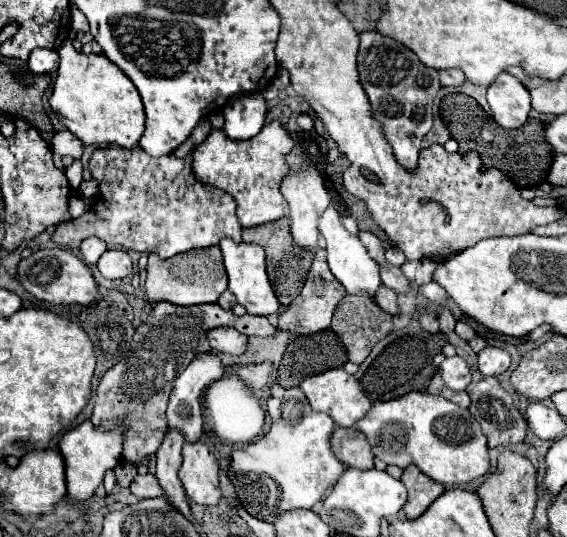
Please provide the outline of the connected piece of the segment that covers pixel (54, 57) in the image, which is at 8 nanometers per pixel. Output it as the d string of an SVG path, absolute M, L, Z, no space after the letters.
M36 48L36 50L32 50L28 64L30 64L30 70L36 74L46 74L46 72L54 74L58 68L58 60L60 60L60 56L56 50Z

